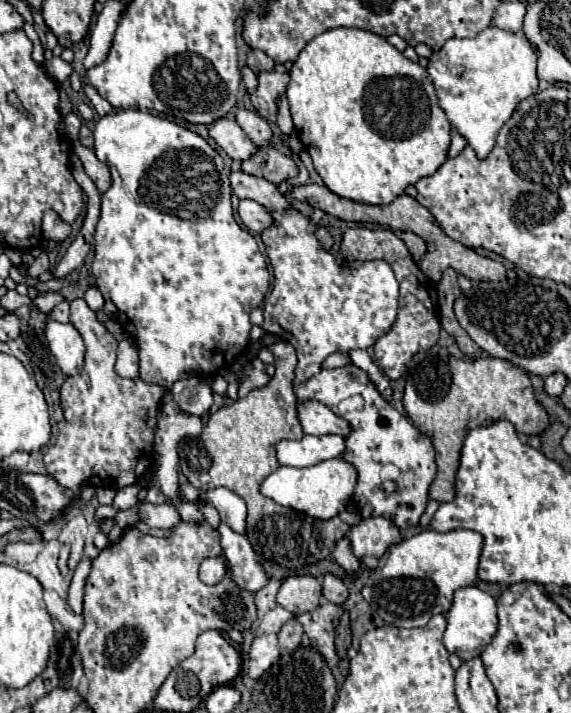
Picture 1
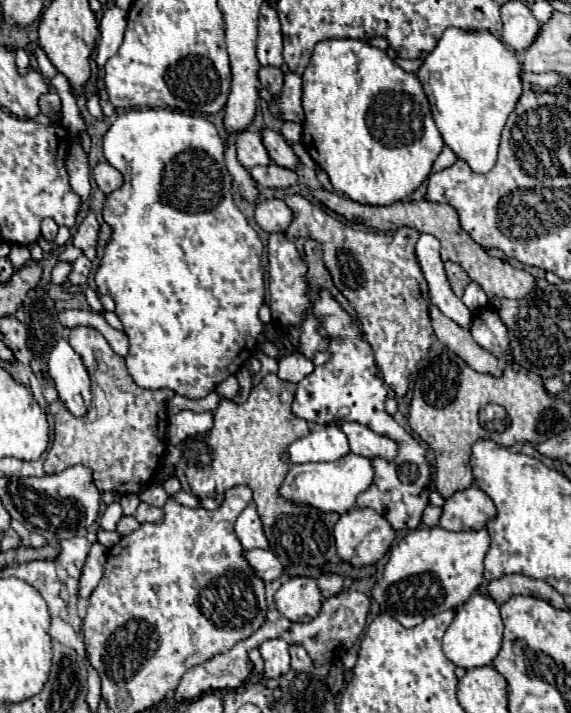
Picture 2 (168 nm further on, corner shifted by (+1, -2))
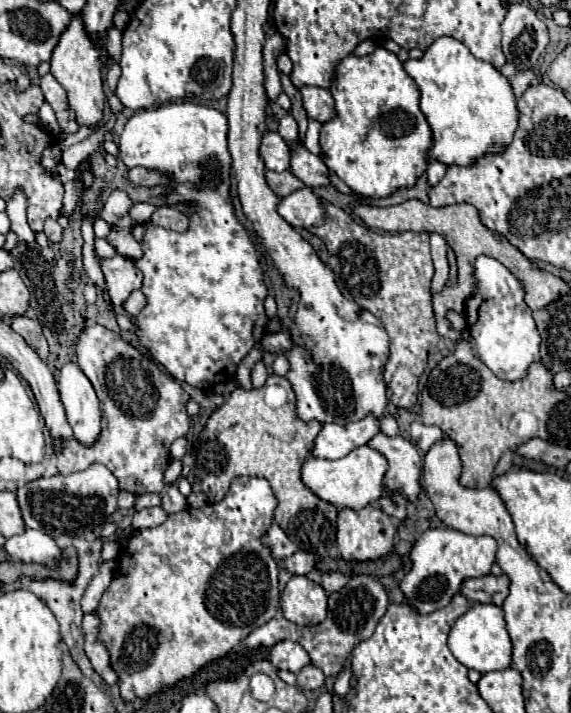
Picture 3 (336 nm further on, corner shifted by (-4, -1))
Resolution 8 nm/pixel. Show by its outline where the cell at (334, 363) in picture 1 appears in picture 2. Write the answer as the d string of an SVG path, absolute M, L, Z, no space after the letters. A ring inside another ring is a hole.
M291 352L279 360L279 370L277 376L285 382L301 382L309 372L313 372L313 362L305 358L301 352Z

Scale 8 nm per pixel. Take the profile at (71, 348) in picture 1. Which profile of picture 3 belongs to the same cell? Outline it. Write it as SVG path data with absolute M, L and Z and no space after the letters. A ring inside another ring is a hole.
M76 361L64 363L58 373L58 393L68 415L68 423L74 429L74 437L82 445L92 445L100 435L100 403L92 383L86 379Z

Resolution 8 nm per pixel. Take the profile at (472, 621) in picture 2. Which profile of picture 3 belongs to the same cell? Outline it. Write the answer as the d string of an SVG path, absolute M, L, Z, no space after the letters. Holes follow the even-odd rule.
M478 603L472 609L468 609L450 629L448 635L448 647L452 655L468 669L476 669L478 673L488 671L500 671L510 665L510 637L506 633L506 621L504 613L498 605L492 603Z

